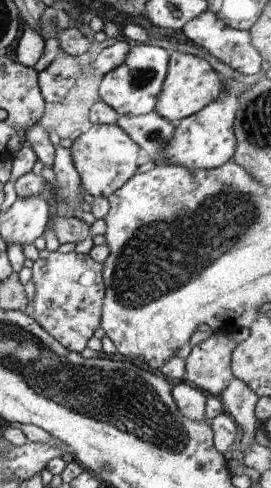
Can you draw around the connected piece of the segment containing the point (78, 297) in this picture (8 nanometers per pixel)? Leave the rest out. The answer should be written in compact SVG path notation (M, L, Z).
M52 251L47 258L35 260L31 268L35 286L33 318L65 348L80 353L100 327L105 296L102 264L89 254Z

